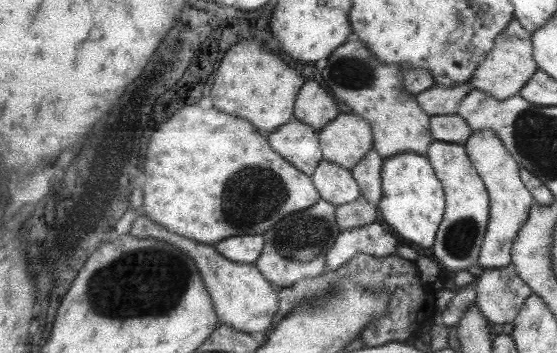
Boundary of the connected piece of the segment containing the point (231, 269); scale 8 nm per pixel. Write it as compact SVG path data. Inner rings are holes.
M144 214L132 223L129 233L140 238L162 238L162 241L176 245L187 255L190 255L197 263L203 281L213 298L220 323L248 334L264 334L266 330L273 327L275 314L279 312L279 292L282 288L270 282L255 264L234 262L218 252L215 244L199 243L194 239L186 238L184 235L174 234L164 225L158 228L158 224L152 222Z

